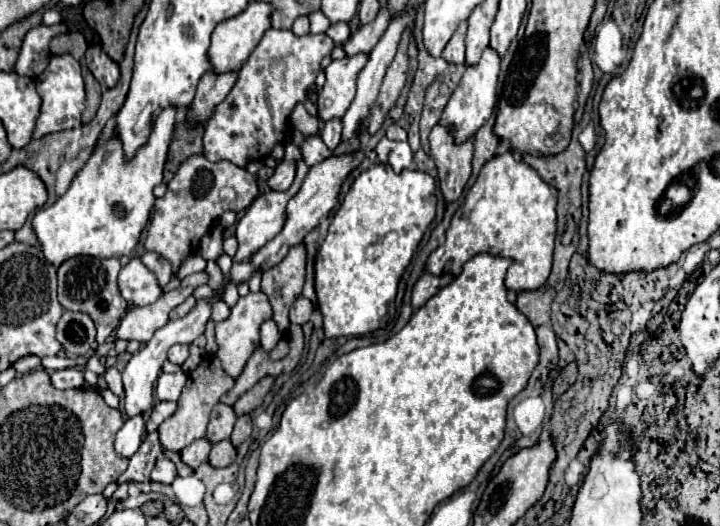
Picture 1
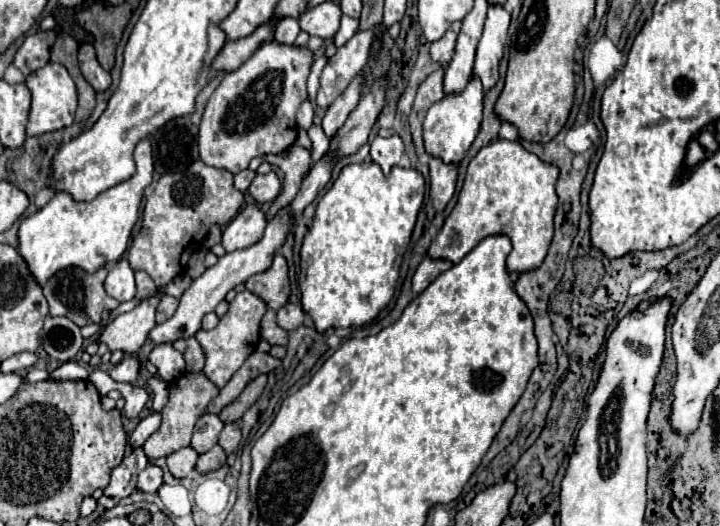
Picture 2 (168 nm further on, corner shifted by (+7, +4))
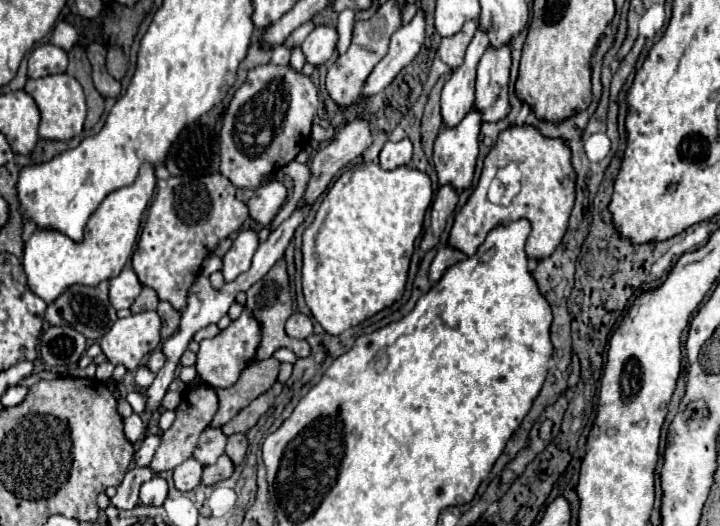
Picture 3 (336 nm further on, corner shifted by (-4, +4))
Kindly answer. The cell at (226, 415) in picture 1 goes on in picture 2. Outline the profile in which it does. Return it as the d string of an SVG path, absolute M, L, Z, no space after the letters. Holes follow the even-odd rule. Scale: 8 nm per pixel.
M203 414L195 424L195 432L193 432L193 438L191 438L191 448L197 454L209 452L217 444L221 428L223 428L223 422L219 420L219 416Z

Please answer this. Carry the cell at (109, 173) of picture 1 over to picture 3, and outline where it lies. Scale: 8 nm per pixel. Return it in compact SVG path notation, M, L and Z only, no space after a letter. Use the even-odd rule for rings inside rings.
M144 162L134 184L114 190L102 200L102 204L90 216L84 230L84 238L80 242L74 242L72 238L68 238L58 230L36 228L26 242L22 258L22 266L32 292L36 292L42 300L50 304L72 284L96 286L102 280L118 276L128 258L132 256L132 248L140 232L142 214L148 208L148 202L154 194L154 186L156 186L154 164Z

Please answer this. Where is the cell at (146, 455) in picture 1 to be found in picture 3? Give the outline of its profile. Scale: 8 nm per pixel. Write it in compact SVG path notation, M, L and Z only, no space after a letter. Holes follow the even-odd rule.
M136 466L126 472L122 484L116 488L116 496L110 500L116 508L120 510L132 510L138 504L138 490L140 486L152 478L152 468L150 466Z

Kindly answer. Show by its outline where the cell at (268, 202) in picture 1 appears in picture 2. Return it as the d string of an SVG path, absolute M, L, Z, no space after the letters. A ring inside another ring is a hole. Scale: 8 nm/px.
M257 204L247 206L223 230L221 244L223 244L225 252L243 250L243 248L253 246L255 242L261 240L265 226L267 226L265 214L259 210L259 206Z

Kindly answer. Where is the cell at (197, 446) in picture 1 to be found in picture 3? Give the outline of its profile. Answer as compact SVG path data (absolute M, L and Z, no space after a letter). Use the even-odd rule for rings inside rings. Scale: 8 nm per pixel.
M188 458L174 468L174 484L178 490L190 492L200 482L202 482L202 464L196 458Z

